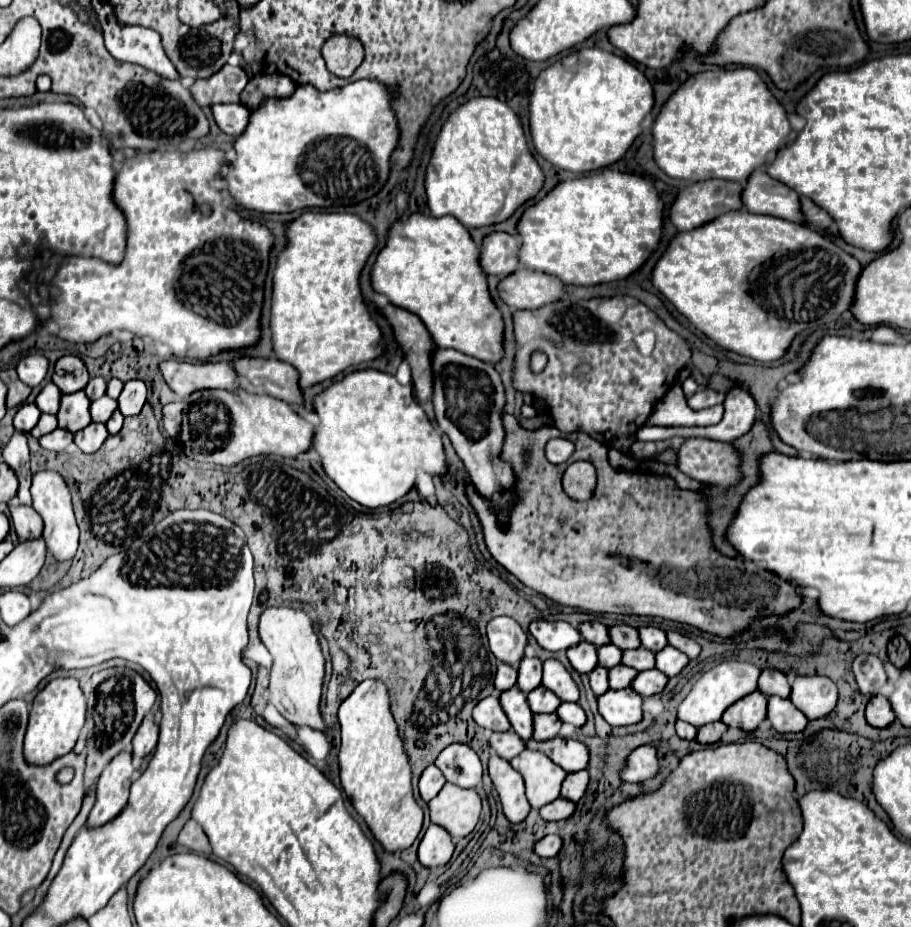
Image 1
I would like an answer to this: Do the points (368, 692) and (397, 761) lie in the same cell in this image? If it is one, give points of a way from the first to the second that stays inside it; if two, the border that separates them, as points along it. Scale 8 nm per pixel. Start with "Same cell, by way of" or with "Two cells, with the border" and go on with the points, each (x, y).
Same cell, by way of (380, 727)

